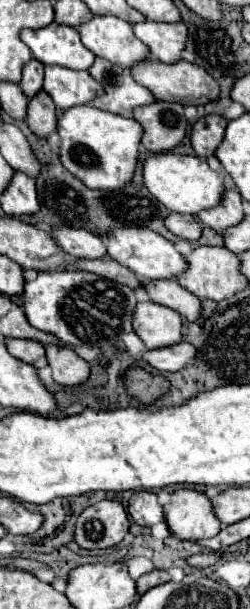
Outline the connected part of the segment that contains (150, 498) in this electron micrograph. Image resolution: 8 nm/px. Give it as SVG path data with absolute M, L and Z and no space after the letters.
M137 491L131 495L127 505L129 515L135 523L151 527L159 521L163 521L163 507L157 501L157 495L151 491Z

